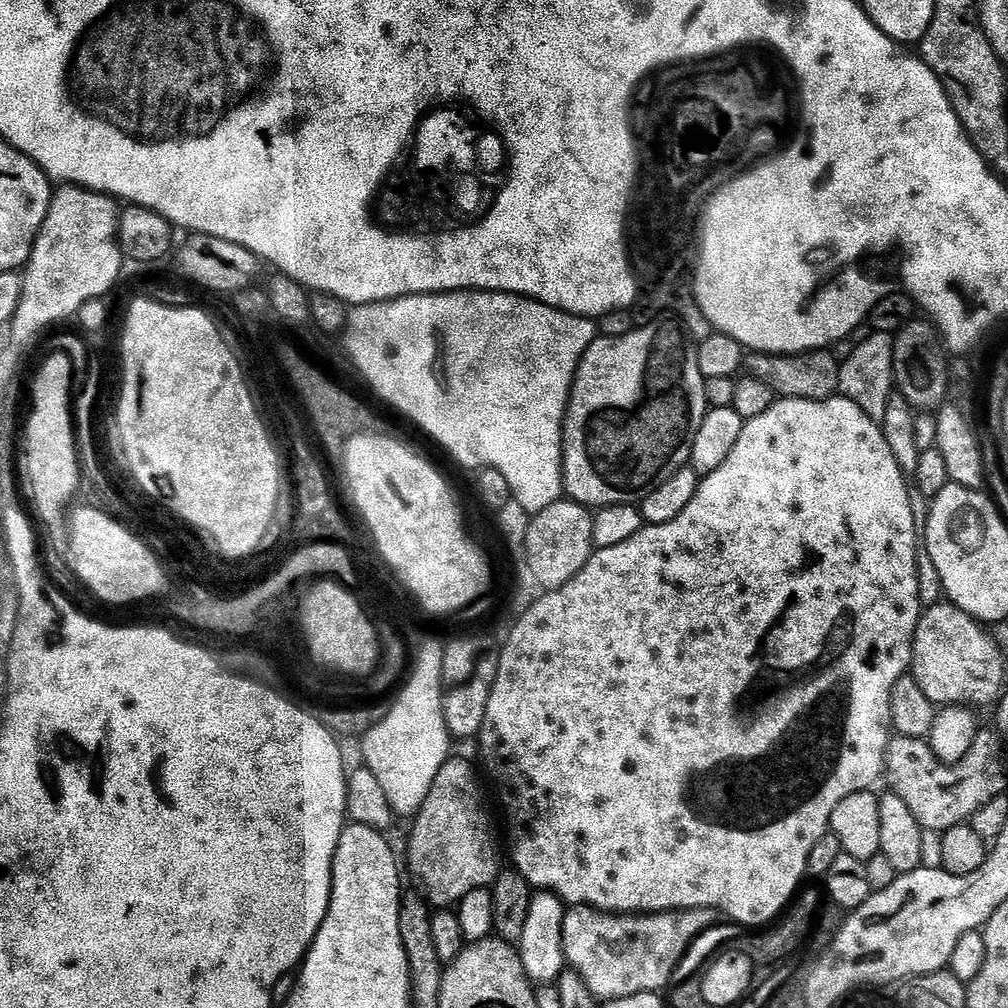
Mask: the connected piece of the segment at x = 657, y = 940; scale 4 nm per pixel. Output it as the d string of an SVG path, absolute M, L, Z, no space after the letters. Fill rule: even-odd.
M572 906L565 911L564 921L562 922L562 942L564 943L564 958L567 967L580 976L582 982L592 991L597 1001L611 1002L621 1000L622 998L630 998L634 994L642 994L643 992L659 993L660 988L664 988L672 980L672 975L676 972L676 967L680 964L680 959L688 952L688 947L703 934L707 928L712 928L718 921L718 914L712 908L685 908L682 912L653 912L651 914L605 914L596 911L595 908L585 908L583 906Z

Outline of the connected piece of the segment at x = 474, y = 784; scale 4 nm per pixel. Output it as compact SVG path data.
M450 758L438 770L438 778L434 778L434 786L430 786L430 794L426 794L426 802L422 802L411 824L408 868L424 887L423 899L433 909L448 910L459 905L470 890L488 888L500 875L502 865L496 836L480 797L476 772L466 761Z

